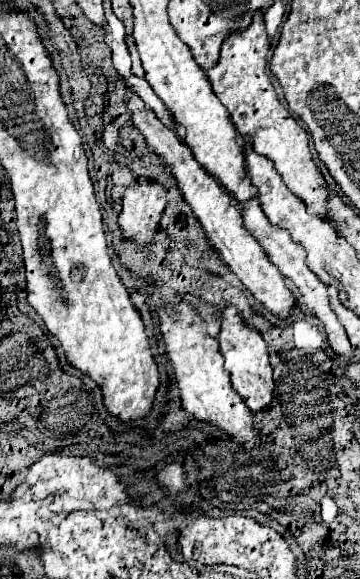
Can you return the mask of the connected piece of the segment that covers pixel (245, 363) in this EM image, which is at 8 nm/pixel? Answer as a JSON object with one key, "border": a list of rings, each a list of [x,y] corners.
{"border":[[[234,307],[224,309],[224,321],[220,331],[220,353],[224,355],[226,371],[232,375],[232,389],[244,399],[244,403],[256,413],[264,411],[272,405],[272,393],[274,393],[274,379],[272,379],[272,365],[268,357],[268,347],[262,335],[254,329],[250,329],[238,315]]]}

